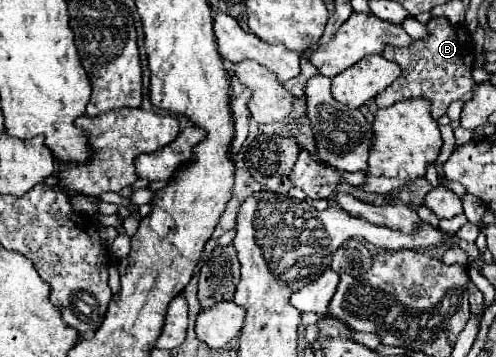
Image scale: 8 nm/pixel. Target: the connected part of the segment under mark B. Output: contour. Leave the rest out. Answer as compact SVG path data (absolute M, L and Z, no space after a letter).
M446 17L430 19L426 23L428 37L412 41L406 49L390 47L384 51L384 57L390 61L396 61L402 67L402 75L382 93L374 97L378 107L388 107L400 99L410 97L426 97L432 101L432 117L438 119L446 113L448 105L452 101L470 101L472 99L472 87L476 81L472 79L472 67L474 67L474 47L470 41L470 35L466 29L452 25Z

